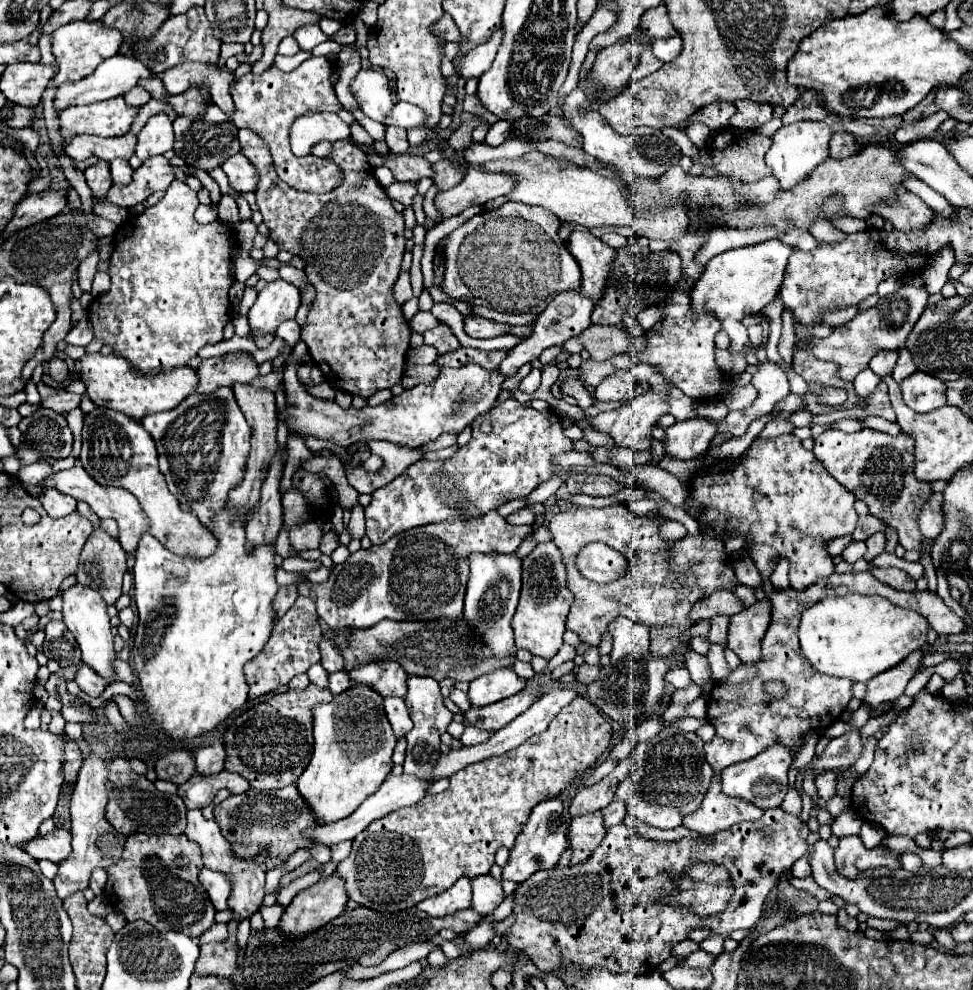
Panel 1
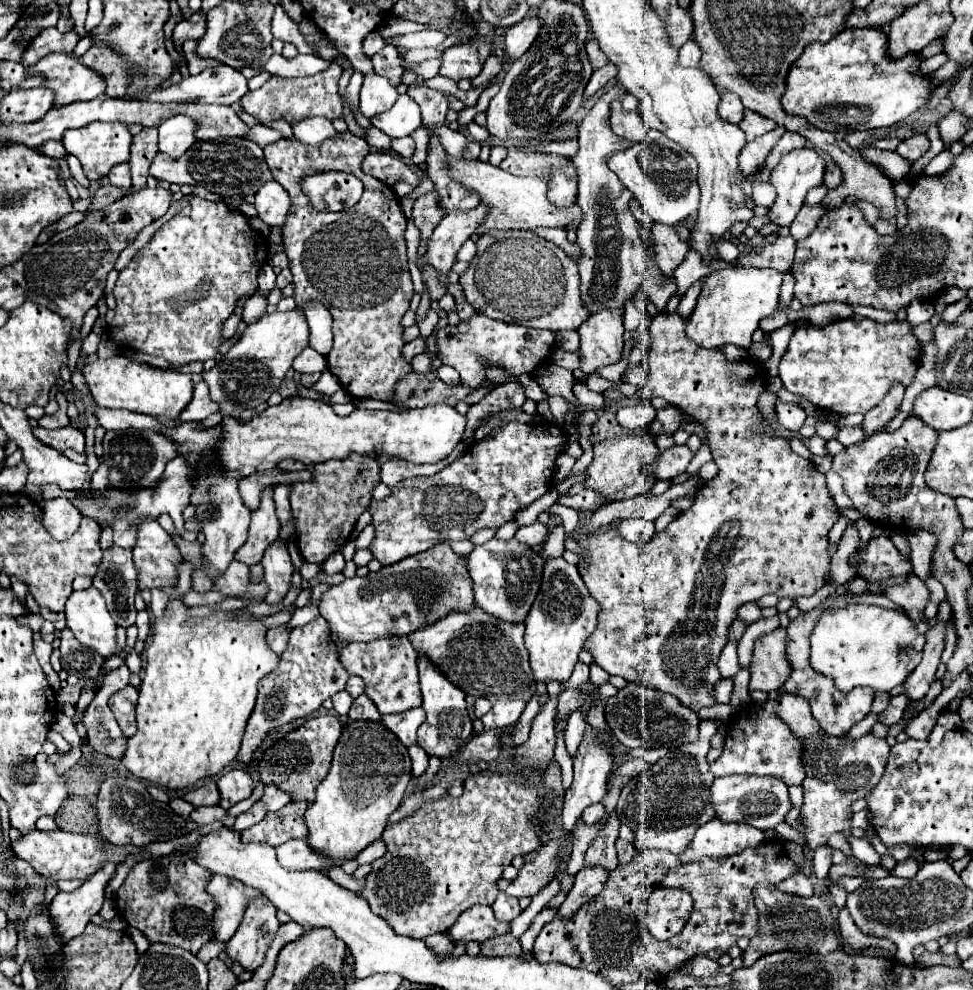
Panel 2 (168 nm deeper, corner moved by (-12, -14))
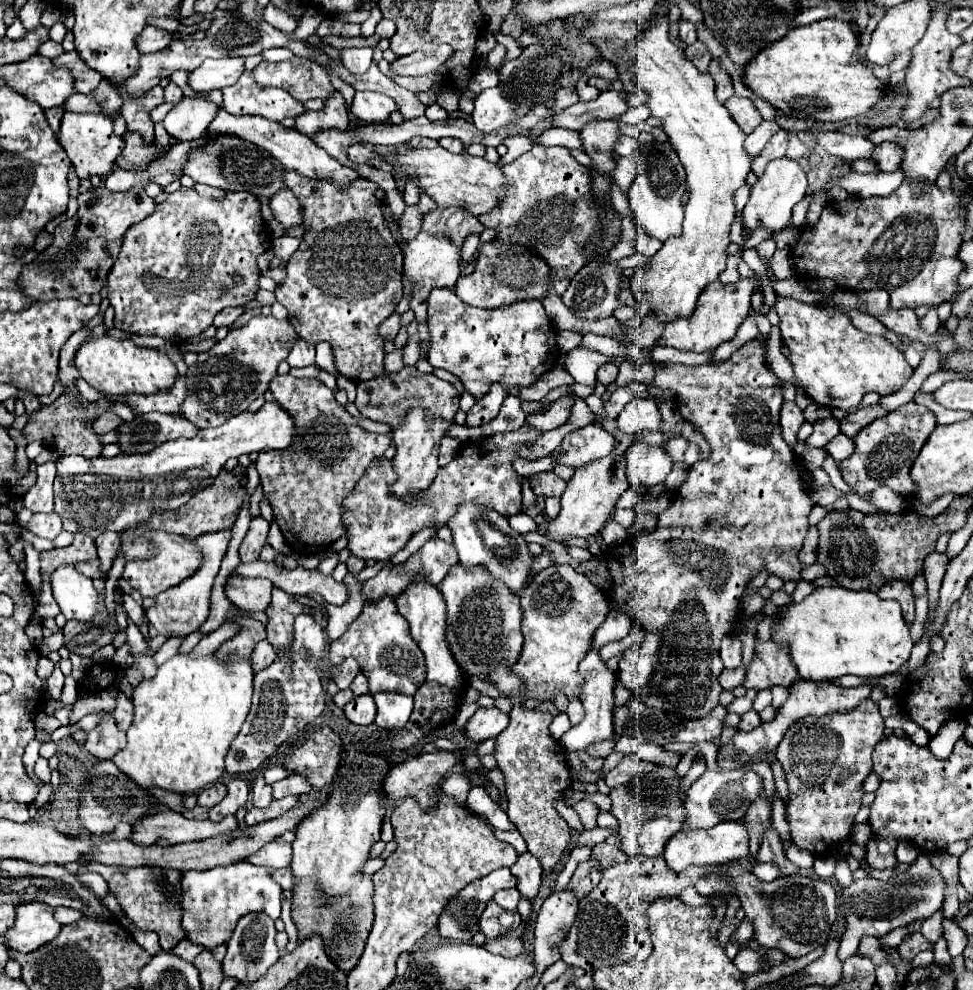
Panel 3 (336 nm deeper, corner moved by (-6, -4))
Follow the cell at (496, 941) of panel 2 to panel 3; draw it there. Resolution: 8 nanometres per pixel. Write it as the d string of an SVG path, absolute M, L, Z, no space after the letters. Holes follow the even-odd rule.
M501 937L501 939L495 939L495 941L487 941L485 947L495 953L495 955L503 955L503 957L517 957L523 953L523 941L517 939L517 937Z

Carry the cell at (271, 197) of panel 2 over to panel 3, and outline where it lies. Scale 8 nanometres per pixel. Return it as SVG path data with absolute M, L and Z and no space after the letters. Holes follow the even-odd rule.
M289 189L279 191L271 203L269 203L273 215L277 221L281 221L285 227L295 227L303 223L303 215L301 215L301 207L299 201L293 197L293 193Z

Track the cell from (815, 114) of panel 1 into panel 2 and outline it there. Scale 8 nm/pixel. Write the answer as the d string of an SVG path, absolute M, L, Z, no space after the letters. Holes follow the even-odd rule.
M785 131L785 135L779 139L779 143L777 143L777 145L773 147L773 151L769 153L767 165L769 165L769 167L775 167L781 155L785 155L785 153L797 149L797 147L805 147L805 145L807 145L807 139L803 139L803 135L793 133L793 131Z

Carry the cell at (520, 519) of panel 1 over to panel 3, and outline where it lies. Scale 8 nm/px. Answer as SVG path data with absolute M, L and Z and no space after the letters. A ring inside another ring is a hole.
M517 513L517 515L513 515L513 517L509 517L509 525L517 531L517 533L527 533L527 531L535 531L537 529L537 525L535 525L535 521L529 517L529 515L525 515L525 513Z

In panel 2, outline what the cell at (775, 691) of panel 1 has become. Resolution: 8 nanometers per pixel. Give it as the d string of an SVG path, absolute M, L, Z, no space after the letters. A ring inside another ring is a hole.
M781 693L775 701L775 713L779 719L783 719L799 739L805 739L805 765L807 765L807 777L803 781L803 807L801 817L805 819L803 825L807 827L807 843L811 849L827 843L827 837L833 831L845 831L851 825L851 811L849 805L855 799L865 797L881 779L887 757L889 757L889 745L885 739L863 735L857 741L841 739L829 739L817 731L817 721L811 715L809 703L795 693Z

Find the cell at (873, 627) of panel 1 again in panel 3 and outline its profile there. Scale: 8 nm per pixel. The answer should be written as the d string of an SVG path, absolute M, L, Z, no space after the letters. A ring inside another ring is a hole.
M817 587L801 603L779 607L771 629L771 641L781 647L785 643L789 645L789 657L795 663L797 673L809 681L833 681L843 675L881 677L897 671L909 659L913 649L909 627L901 617L901 607L897 601L879 599L873 591L849 591L843 587Z

